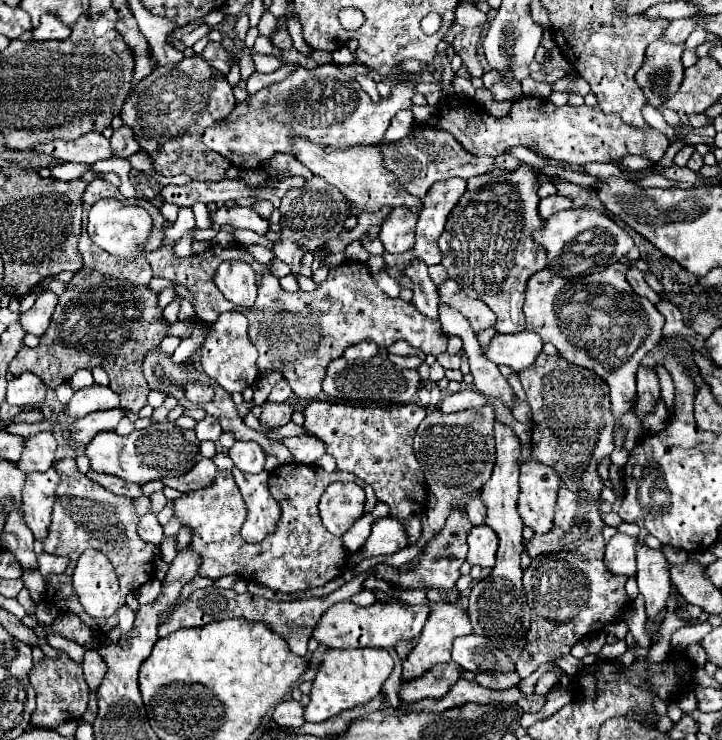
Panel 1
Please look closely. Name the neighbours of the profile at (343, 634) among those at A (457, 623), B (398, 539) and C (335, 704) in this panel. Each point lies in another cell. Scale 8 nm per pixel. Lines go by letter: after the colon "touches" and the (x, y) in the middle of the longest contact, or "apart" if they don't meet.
A: touches (425, 623)
B: apart
C: touches (357, 647)

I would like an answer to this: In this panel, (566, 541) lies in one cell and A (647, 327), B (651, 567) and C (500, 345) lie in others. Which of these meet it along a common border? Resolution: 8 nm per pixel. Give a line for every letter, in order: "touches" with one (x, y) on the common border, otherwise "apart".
A: touches (602, 379)
B: apart
C: touches (532, 364)

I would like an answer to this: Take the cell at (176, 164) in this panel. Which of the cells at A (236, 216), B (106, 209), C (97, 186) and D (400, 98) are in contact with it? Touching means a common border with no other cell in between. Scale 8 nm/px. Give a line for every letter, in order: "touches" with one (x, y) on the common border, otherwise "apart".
A: apart
B: apart
C: apart
D: touches (211, 148)

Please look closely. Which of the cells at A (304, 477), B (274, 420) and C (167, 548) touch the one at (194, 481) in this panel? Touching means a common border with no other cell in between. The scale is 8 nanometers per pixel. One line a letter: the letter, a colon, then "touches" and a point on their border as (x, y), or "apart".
A: touches (204, 486)
B: apart
C: apart

